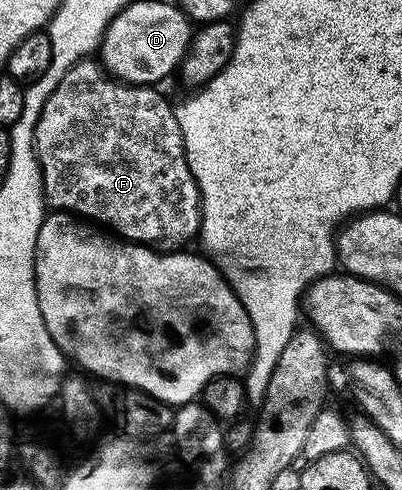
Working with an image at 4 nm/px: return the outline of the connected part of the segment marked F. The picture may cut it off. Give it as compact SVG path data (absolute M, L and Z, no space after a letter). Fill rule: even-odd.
M96 58L80 59L63 73L63 81L55 85L55 93L47 97L35 125L35 149L43 175L45 201L54 212L92 221L131 243L175 251L198 238L201 194L187 165L174 104L169 104L157 91L160 90L153 85L135 87L114 79Z

